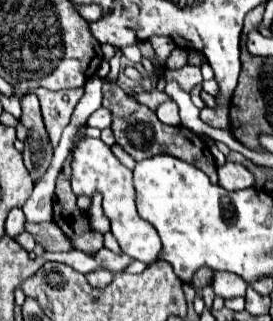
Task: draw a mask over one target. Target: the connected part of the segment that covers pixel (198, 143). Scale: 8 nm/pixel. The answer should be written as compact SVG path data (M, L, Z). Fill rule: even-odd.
M104 81L102 87L102 105L112 113L112 133L116 137L116 143L134 159L134 161L142 161L148 157L156 157L160 153L166 155L174 155L176 159L182 159L186 163L194 163L198 169L202 169L212 183L218 183L218 175L216 175L216 163L212 153L208 151L208 145L190 129L186 127L170 127L158 121L156 113L150 111L148 107L140 105L136 99L130 99L116 83Z

